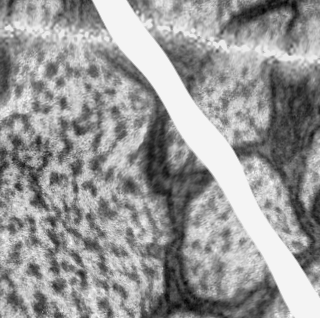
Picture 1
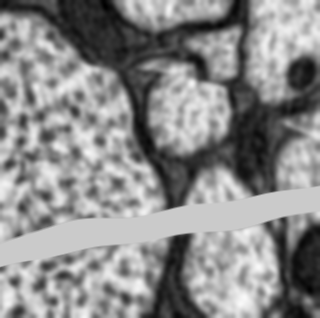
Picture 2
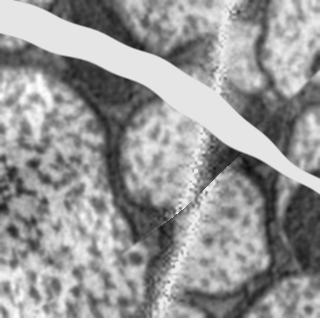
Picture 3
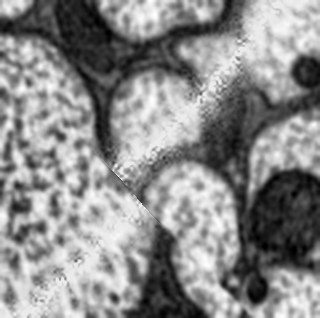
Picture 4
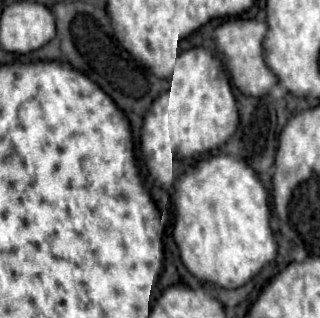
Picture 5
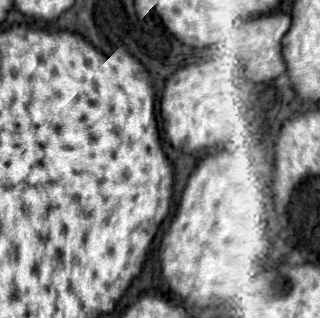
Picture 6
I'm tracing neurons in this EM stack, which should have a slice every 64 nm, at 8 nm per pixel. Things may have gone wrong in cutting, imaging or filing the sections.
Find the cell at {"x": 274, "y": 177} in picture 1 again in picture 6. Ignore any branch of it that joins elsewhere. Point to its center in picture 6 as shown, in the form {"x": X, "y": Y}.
{"x": 216, "y": 244}

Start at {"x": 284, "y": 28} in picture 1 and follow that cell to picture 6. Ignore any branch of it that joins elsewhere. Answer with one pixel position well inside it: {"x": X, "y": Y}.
{"x": 258, "y": 38}

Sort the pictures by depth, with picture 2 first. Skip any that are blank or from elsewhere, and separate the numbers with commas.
2, 4, 6, 1, 3, 5

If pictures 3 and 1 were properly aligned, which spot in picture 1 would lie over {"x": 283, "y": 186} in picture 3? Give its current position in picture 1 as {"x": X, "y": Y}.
{"x": 307, "y": 183}

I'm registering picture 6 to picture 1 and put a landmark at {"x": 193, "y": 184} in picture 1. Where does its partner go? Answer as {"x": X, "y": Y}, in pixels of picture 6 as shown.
{"x": 192, "y": 160}

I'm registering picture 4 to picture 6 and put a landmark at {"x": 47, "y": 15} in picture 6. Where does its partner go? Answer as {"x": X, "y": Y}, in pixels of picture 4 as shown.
{"x": 11, "y": 16}

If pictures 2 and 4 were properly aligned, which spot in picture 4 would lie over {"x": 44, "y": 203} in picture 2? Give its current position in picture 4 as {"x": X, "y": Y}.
{"x": 39, "y": 236}

